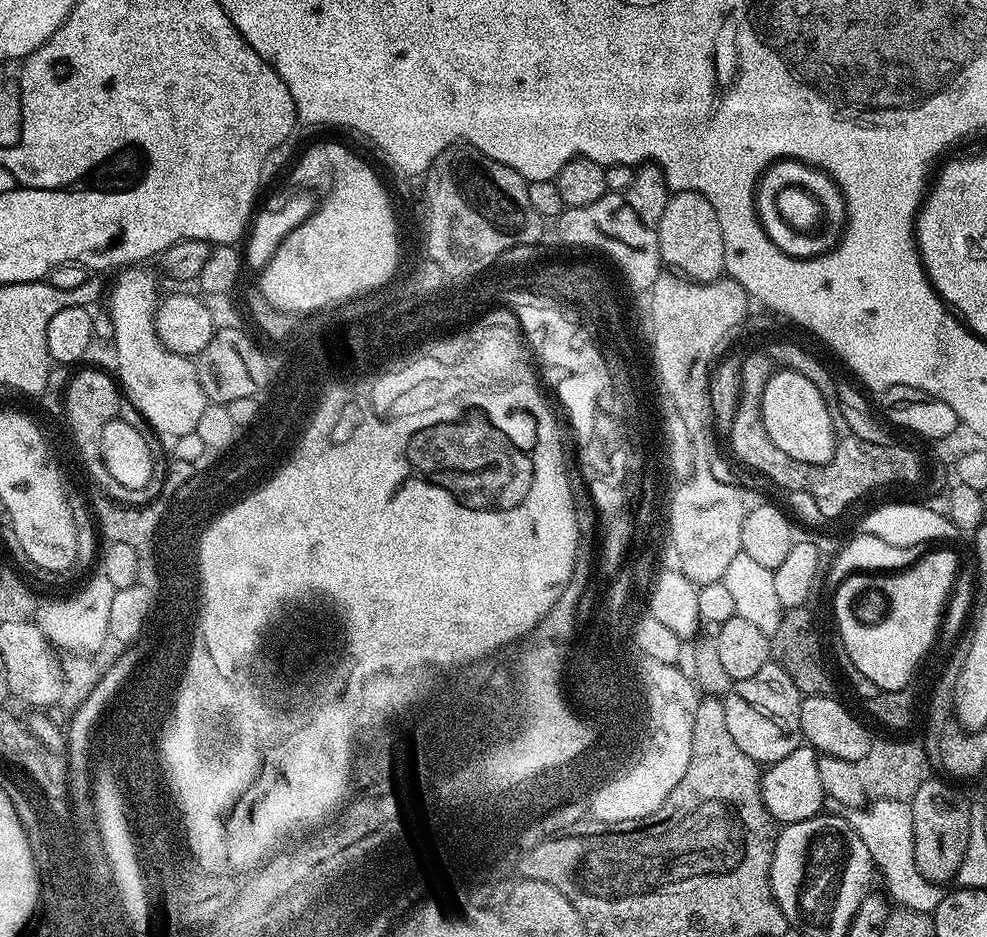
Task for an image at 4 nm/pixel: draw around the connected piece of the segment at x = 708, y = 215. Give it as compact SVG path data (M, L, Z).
M694 191L673 193L659 220L659 252L661 261L674 267L687 279L697 283L719 279L724 272L725 246L718 216L709 200Z

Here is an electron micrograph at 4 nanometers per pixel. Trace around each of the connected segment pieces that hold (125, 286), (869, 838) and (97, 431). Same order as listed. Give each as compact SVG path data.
M125 266L115 273L116 281L110 284L106 292L106 311L108 317L114 322L114 345L116 344L116 372L119 383L122 385L123 395L141 412L142 415L148 419L148 424L152 428L157 428L164 436L180 436L180 438L187 437L189 432L195 432L198 426L198 418L202 418L202 410L206 407L206 397L202 386L200 385L200 377L198 375L198 368L189 357L182 354L172 353L163 343L159 340L159 334L156 327L156 311L158 305L158 297L161 295L160 288L156 285L156 276L152 272L147 272L147 267L144 266Z
M873 799L867 806L861 806L851 813L850 823L852 829L866 842L866 850L870 850L875 871L884 879L883 891L893 905L901 908L909 908L914 911L933 913L938 906L942 895L939 884L931 884L916 868L914 858L914 842L912 841L912 809L902 800Z
M84 368L71 373L66 389L63 391L63 418L70 418L72 428L75 429L76 440L84 451L84 457L87 457L88 468L92 469L92 476L103 484L108 492L115 493L115 496L128 496L128 501L133 505L140 505L140 496L136 496L136 490L129 492L120 492L120 484L114 482L114 478L110 478L110 474L106 470L104 460L100 456L100 435L106 426L106 422L117 419L120 408L120 400L122 404L122 392L118 387L117 381L111 375L107 376L104 372L99 372L96 368Z

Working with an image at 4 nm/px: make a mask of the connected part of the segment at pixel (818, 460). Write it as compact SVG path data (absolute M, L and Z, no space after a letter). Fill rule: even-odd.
M774 371L762 394L761 412L766 430L778 450L784 450L798 462L807 464L828 464L832 461L836 452L835 428L818 386L802 374Z

